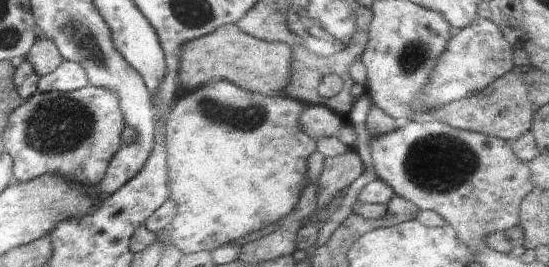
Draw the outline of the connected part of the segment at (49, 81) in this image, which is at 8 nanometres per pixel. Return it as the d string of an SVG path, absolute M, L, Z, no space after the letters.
M63 60L55 71L40 76L38 91L43 93L52 91L65 93L78 90L87 85L89 83L85 70L77 62Z

